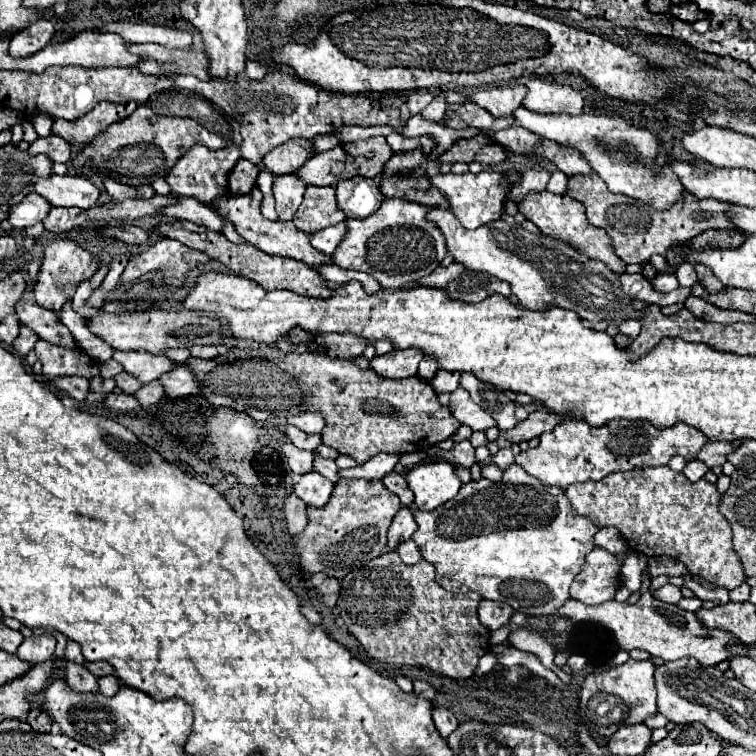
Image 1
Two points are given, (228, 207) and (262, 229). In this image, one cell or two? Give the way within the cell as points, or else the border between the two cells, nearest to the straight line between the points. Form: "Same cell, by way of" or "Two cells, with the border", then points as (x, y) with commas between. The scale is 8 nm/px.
Same cell, by way of (232, 209), (237, 216)

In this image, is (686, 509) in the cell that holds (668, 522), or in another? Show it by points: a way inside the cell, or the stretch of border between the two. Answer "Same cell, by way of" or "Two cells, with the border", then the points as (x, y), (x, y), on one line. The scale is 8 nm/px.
Same cell, by way of (675, 513)

